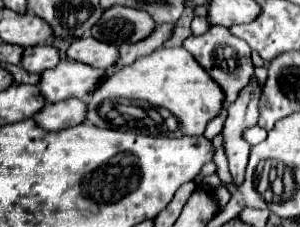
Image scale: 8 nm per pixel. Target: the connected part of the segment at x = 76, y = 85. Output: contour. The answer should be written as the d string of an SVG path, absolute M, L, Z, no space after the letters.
M63 60L55 68L45 70L39 80L39 88L47 104L67 100L67 98L79 98L85 100L91 90L101 82L103 72L91 70L91 66L83 66L79 62Z

